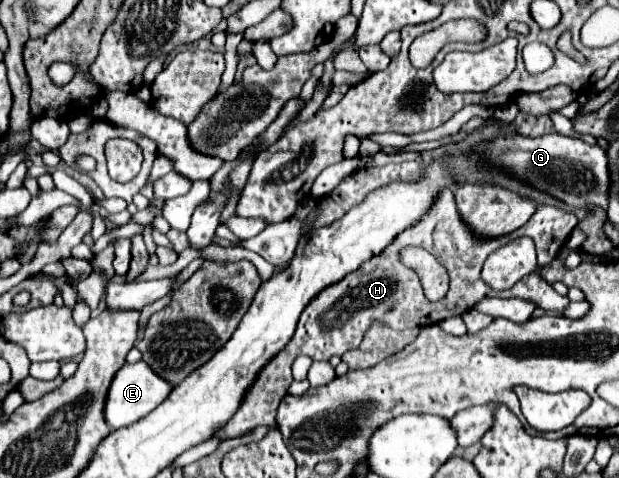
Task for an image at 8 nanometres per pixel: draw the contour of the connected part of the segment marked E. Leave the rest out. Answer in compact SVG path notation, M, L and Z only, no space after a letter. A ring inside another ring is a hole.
M138 361L132 365L126 363L116 373L116 377L112 381L112 391L108 391L108 401L106 401L106 409L104 409L104 417L106 417L108 425L112 429L120 429L120 427L128 427L128 425L140 421L170 395L172 387L174 385L170 381L156 375L150 365L144 365L144 361Z

